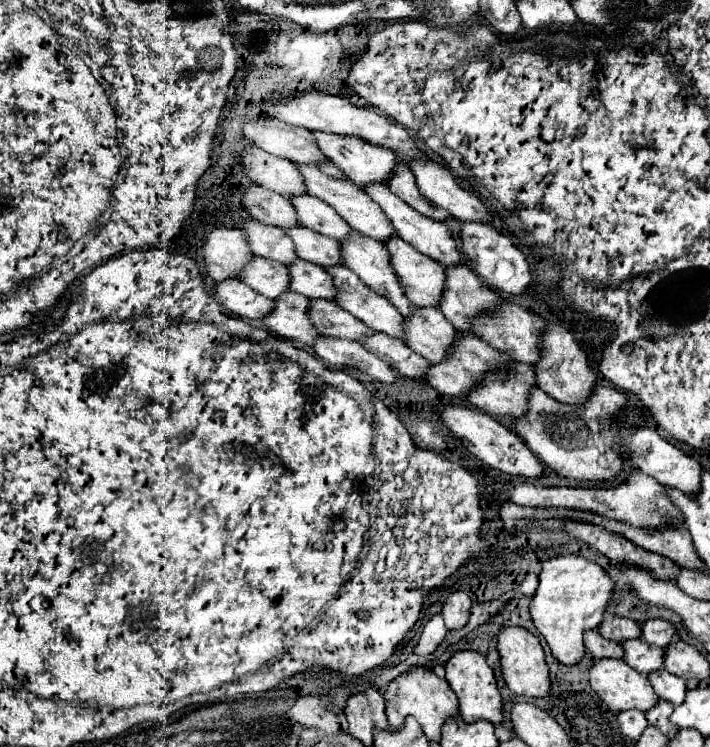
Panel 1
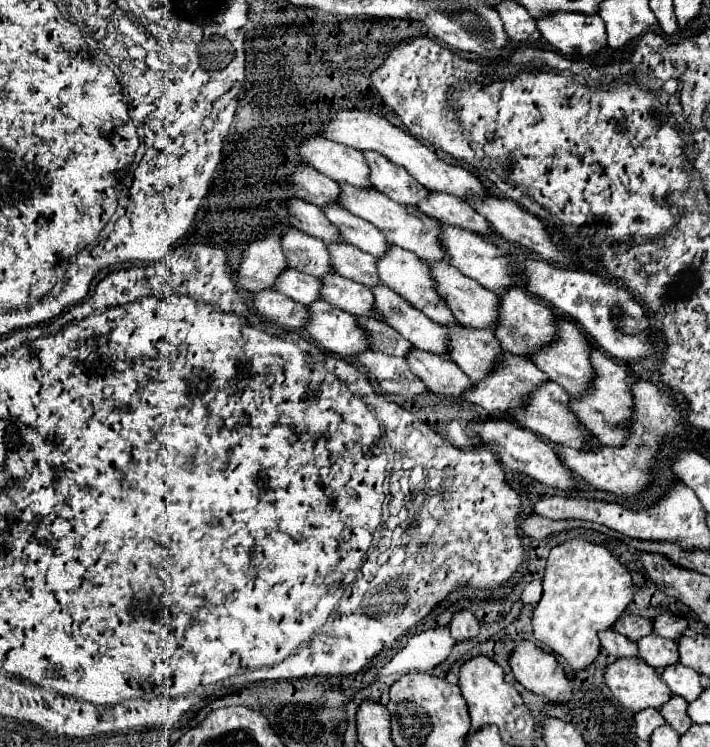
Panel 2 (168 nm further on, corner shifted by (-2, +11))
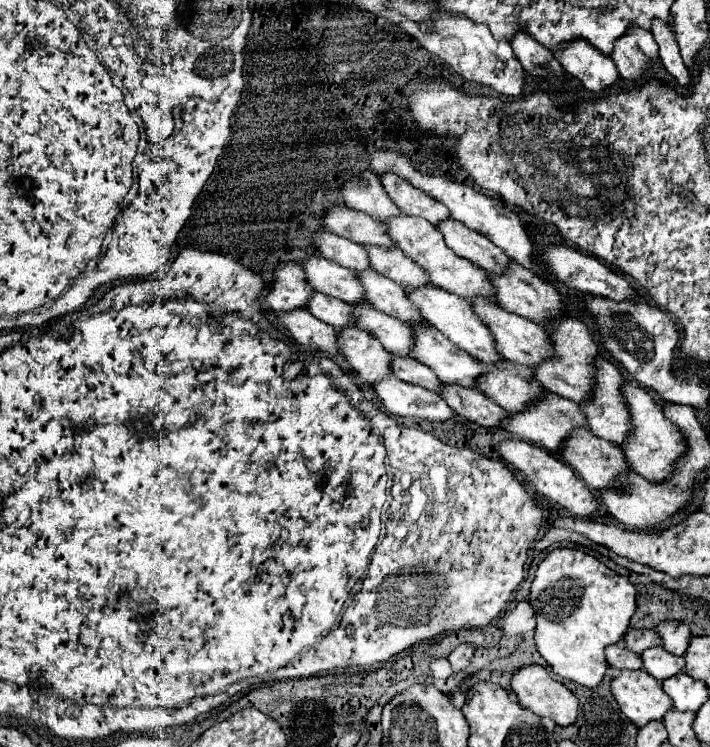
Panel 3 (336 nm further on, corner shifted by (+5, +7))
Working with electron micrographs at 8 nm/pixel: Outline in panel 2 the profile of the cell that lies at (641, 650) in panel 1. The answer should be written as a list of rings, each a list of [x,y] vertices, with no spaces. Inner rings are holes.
[[[655,633],[641,637],[641,641],[637,641],[637,647],[639,647],[639,657],[655,669],[663,669],[679,661],[677,643],[671,639],[663,639]]]

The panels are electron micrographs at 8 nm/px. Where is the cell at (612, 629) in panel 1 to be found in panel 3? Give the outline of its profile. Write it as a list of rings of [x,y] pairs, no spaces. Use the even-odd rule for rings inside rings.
[[[630,629],[626,633],[626,637],[620,641],[626,649],[634,651],[634,653],[644,653],[650,647],[658,647],[662,645],[662,639],[658,637],[656,631],[642,631],[642,629]]]

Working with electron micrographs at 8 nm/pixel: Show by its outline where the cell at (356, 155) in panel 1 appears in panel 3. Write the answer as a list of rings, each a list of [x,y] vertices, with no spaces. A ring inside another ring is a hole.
[[[384,173],[382,185],[402,213],[424,217],[432,225],[438,225],[438,221],[450,219],[450,211],[440,201],[436,201],[422,189],[416,189],[414,185],[410,185],[406,179],[398,177],[396,173]]]

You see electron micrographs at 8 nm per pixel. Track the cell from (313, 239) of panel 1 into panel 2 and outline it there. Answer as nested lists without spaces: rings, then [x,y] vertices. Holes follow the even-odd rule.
[[[333,241],[333,245],[325,243],[329,249],[329,257],[333,261],[333,269],[341,273],[343,277],[349,277],[357,283],[363,283],[367,287],[377,285],[377,271],[375,271],[375,257],[345,243],[345,241]]]

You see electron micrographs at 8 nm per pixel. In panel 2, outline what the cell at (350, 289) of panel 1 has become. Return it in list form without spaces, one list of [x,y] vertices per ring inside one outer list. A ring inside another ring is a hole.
[[[373,285],[371,293],[375,295],[373,309],[377,309],[377,317],[381,317],[383,323],[399,331],[413,347],[437,355],[443,355],[447,351],[447,331],[439,323],[431,321],[425,313],[409,305],[385,285]]]

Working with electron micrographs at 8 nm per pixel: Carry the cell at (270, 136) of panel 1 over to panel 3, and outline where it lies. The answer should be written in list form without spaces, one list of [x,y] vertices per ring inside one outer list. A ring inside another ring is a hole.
[[[370,171],[364,173],[362,185],[354,185],[352,181],[348,181],[342,187],[342,197],[350,209],[368,213],[370,217],[380,221],[400,215],[400,209],[390,201],[388,193],[382,189],[380,179]]]

